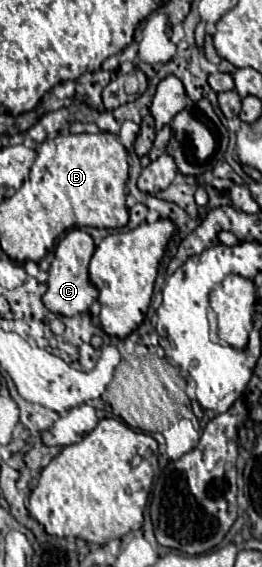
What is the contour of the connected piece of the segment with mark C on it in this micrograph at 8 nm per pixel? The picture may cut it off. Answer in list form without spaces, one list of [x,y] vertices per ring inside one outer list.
[[[82,229],[68,231],[64,235],[64,239],[58,243],[54,261],[52,261],[50,269],[48,269],[48,283],[46,283],[48,291],[42,297],[44,305],[52,313],[74,317],[78,313],[86,313],[88,307],[98,299],[98,289],[88,279],[88,263],[90,263],[92,253],[94,253],[94,241]]]

